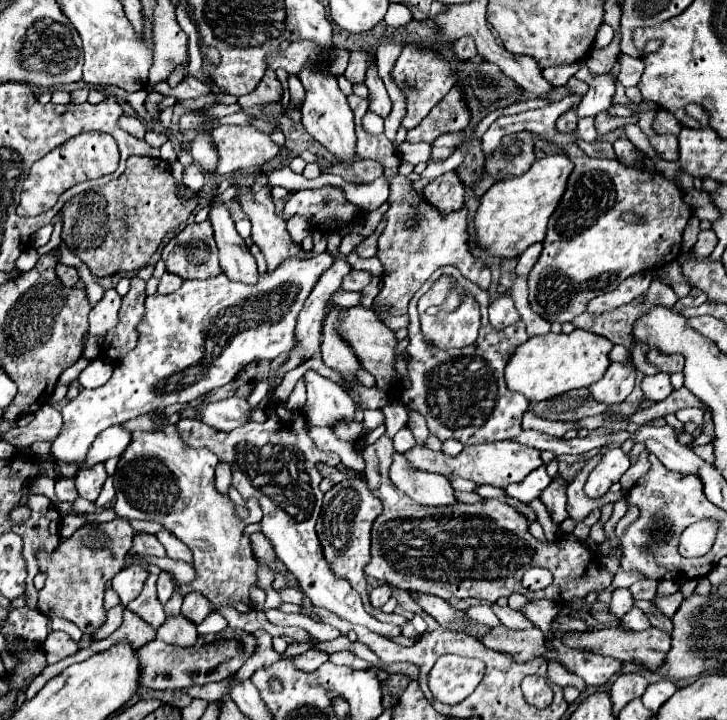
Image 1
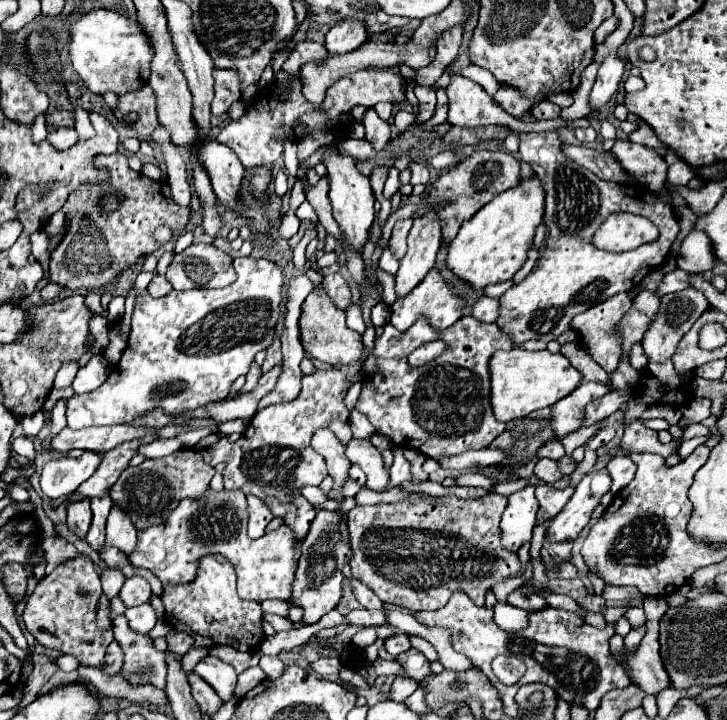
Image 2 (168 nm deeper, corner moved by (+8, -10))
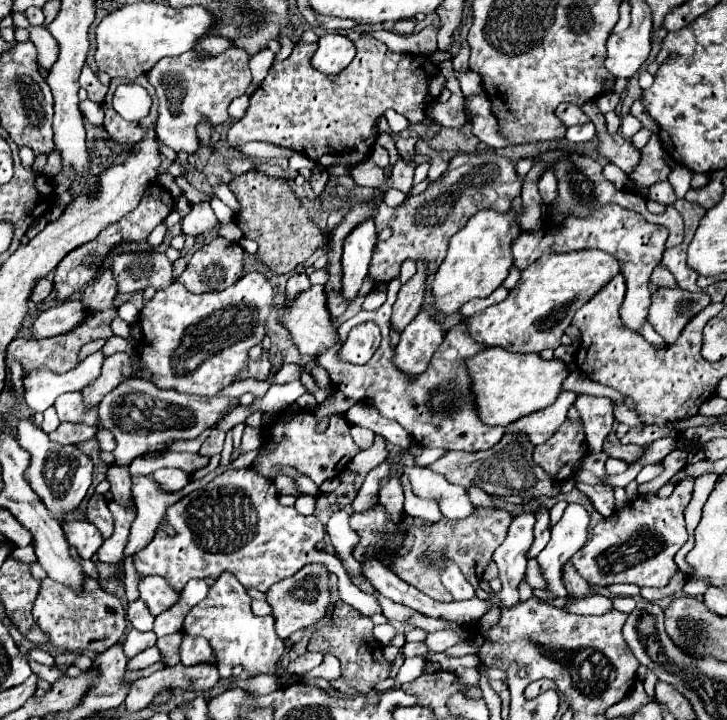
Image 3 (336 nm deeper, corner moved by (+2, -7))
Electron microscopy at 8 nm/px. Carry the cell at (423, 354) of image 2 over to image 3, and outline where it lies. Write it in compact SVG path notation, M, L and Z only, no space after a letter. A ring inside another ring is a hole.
M421 310L401 332L401 340L395 346L393 354L393 364L397 364L397 368L401 368L401 372L405 372L407 376L419 376L427 368L441 340L441 324L437 324L437 320L429 316L429 312Z

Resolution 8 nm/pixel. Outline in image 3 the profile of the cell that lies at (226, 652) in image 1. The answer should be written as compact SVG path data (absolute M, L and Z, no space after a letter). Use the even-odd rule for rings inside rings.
M45 578L41 584L41 592L35 600L33 618L37 626L49 634L49 642L57 648L63 648L67 652L79 652L79 650L93 650L93 652L105 652L113 644L119 642L119 638L125 632L127 620L125 610L121 602L99 588L99 584L91 578L85 578L85 592L75 594L73 590L65 588L59 582L53 582L51 578Z

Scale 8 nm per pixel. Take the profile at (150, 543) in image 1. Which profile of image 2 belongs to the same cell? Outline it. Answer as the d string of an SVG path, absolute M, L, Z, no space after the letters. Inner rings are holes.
M113 507L107 519L107 535L105 535L105 545L113 545L121 549L125 555L131 555L137 547L137 531L131 525L131 519L119 507Z

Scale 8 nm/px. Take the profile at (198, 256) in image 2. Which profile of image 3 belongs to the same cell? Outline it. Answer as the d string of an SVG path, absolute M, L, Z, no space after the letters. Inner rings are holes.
M215 238L191 256L179 282L193 294L221 292L241 278L243 258L245 252L237 242Z

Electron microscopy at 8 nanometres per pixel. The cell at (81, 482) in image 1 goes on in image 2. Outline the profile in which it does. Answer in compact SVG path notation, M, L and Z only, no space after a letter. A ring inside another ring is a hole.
M91 499L81 501L67 501L67 525L73 533L77 533L81 539L85 537L91 523Z

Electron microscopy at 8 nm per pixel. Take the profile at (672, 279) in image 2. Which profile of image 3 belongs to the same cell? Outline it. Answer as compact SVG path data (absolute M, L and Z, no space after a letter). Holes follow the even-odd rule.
M659 264L659 266L653 270L653 274L651 274L651 282L653 282L655 286L677 288L677 280L673 278L673 274L671 274L663 264Z

